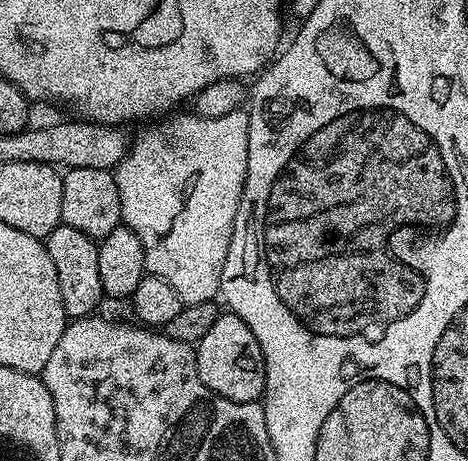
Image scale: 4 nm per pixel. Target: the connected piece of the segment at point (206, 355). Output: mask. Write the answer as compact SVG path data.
M220 313L217 321L196 345L198 375L202 383L221 397L237 403L258 401L264 390L264 358L257 338L240 317Z

